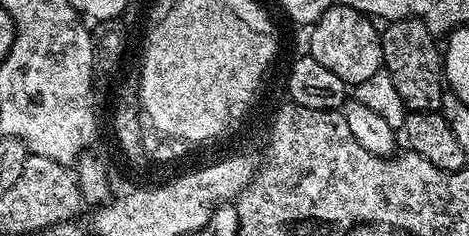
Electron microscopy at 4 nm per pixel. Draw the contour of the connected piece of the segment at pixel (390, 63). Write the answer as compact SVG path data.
M410 17L396 18L388 21L386 25L382 27L381 37L383 39L384 67L388 76L393 80L398 94L401 95L401 100L407 105L408 111L438 111L440 107L442 107L445 97L445 79L443 77L443 67L441 65L441 50L440 47L435 47L435 42L437 42L436 35L431 33L431 29L426 26L420 18Z

